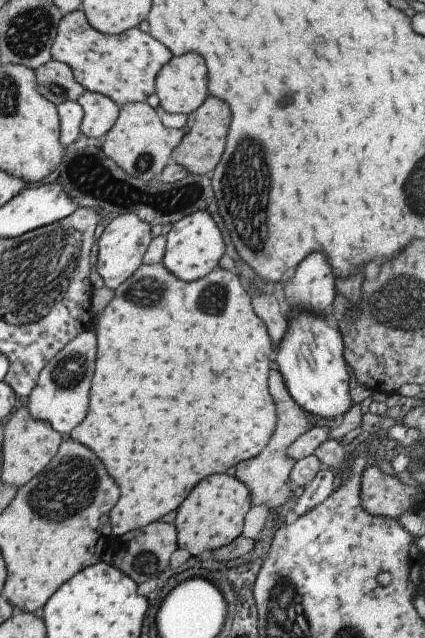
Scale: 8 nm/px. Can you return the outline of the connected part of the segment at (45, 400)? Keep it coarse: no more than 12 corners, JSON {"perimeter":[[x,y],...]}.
{"perimeter":[[95,334],[38,373],[27,411],[67,437],[87,413]]}

